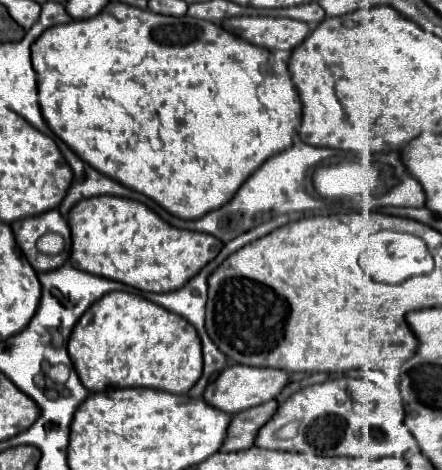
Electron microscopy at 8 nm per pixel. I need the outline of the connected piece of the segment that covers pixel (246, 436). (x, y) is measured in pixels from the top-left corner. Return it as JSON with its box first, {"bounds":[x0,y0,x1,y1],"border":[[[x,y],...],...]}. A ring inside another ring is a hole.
{"bounds":[220,401,278,451],"border":[[[278,401],[262,403],[260,407],[252,407],[232,415],[232,423],[228,427],[228,439],[224,439],[224,447],[220,451],[242,451],[254,445],[254,437],[258,429],[274,415]]]}

